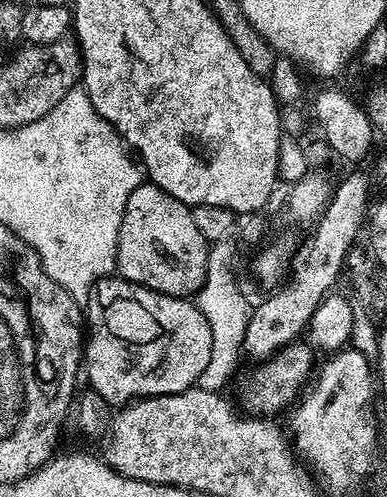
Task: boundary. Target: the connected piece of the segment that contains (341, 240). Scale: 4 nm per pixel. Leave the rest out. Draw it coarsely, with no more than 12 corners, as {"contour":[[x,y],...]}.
{"contour":[[369,179],[332,188],[287,278],[249,312],[244,354],[300,340],[367,223]]}

